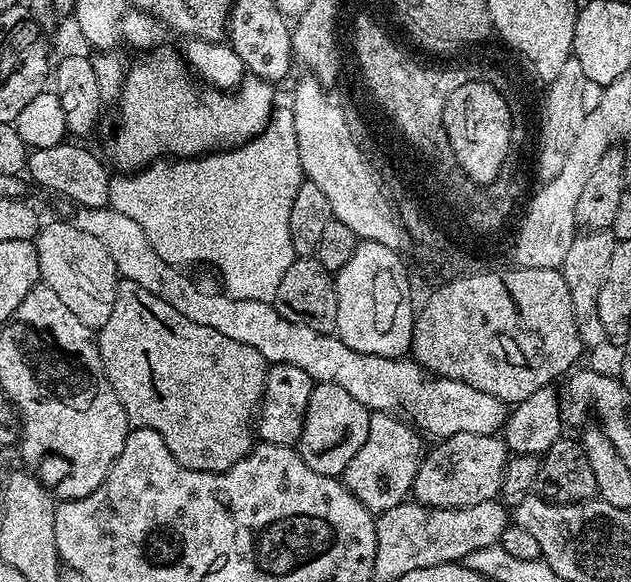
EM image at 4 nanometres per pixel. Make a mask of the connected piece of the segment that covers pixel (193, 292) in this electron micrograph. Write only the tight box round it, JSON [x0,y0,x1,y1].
[73,206,507,440]

